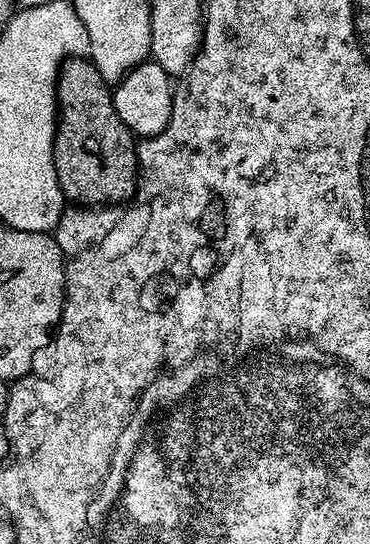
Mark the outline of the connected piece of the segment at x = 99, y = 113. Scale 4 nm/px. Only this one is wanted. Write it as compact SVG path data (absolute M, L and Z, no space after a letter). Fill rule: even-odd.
M87 57L70 58L60 67L56 83L58 121L52 163L65 199L73 203L89 207L124 204L136 192L138 142L131 128L122 124L114 108L112 91L113 87Z

